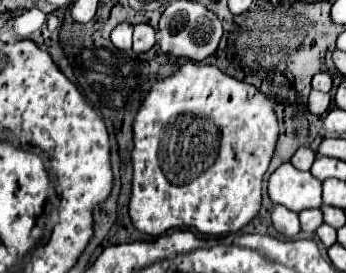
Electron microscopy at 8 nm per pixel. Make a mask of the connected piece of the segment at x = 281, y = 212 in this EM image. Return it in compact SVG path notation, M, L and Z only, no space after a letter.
M274 206L274 210L272 210L272 224L286 238L294 238L300 232L298 214L288 210L286 206Z

